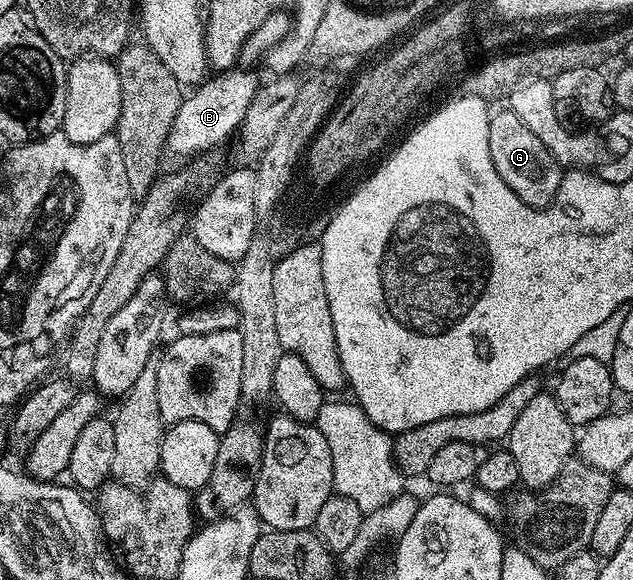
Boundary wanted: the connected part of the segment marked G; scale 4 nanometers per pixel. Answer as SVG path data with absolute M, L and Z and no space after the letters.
M509 109L503 111L495 110L490 117L488 125L488 149L492 157L492 165L496 165L496 173L508 186L520 197L522 203L529 207L541 209L549 207L554 202L554 197L558 193L558 186L562 180L563 168L544 149L544 141L516 117L516 113Z

